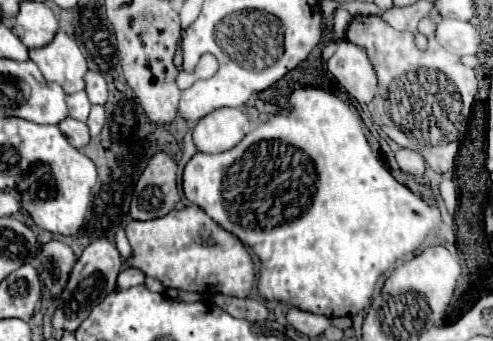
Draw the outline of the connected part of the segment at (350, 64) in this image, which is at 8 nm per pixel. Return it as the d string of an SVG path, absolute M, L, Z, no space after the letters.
M349 40L339 42L339 48L337 48L337 52L329 58L327 68L329 68L329 72L337 78L337 84L343 90L349 92L351 97L357 98L359 104L369 104L369 102L373 100L373 96L375 96L375 92L377 92L377 74L375 74L375 68L373 68L367 52L365 52L361 46L353 44L353 42L349 42Z

